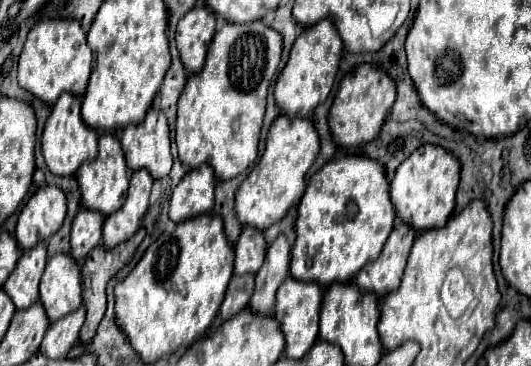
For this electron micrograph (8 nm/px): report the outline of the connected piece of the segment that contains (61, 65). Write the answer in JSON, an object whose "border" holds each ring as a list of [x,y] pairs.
{"border":[[[42,19],[28,31],[18,61],[18,83],[46,105],[56,103],[64,91],[72,95],[84,95],[90,71],[92,51],[86,45],[86,33],[76,19]]]}

